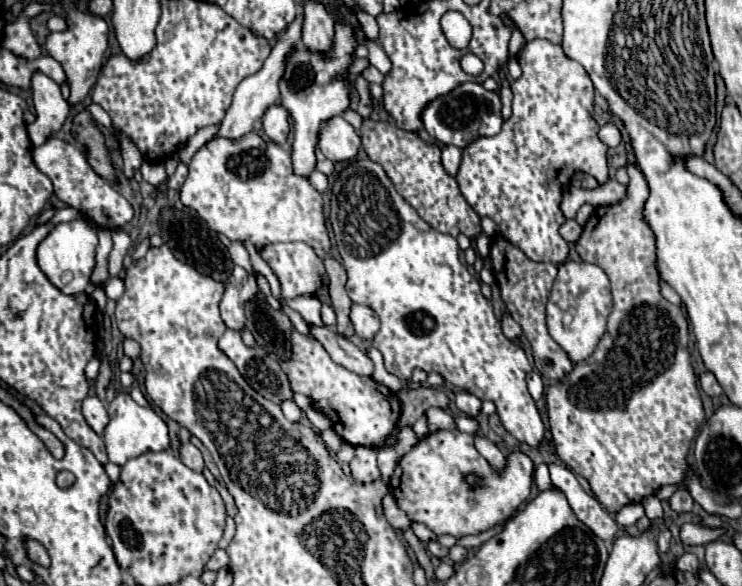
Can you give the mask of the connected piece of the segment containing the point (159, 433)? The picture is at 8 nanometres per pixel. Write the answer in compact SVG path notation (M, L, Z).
M120 392L116 394L116 398L108 404L108 414L110 414L110 422L104 428L104 444L108 450L108 458L110 462L122 466L126 460L140 456L144 452L160 452L160 450L168 450L170 446L170 438L168 438L168 428L164 424L164 420L148 406L138 406L128 392Z

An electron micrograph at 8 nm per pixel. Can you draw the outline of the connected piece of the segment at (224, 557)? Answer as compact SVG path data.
M218 548L214 554L212 554L212 558L210 558L210 562L208 562L208 570L220 570L220 568L226 568L228 566L228 554L222 550L222 548Z

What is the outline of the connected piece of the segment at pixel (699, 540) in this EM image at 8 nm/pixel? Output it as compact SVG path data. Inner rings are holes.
M686 522L680 526L680 540L684 546L696 546L696 544L708 544L712 540L716 540L720 534L724 534L722 530L712 530L712 528L702 528L698 524Z

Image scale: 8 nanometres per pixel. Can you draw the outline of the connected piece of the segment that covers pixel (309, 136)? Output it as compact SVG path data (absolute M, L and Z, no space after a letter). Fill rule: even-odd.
M336 24L336 36L334 36L334 48L330 54L312 54L304 46L298 46L290 56L286 64L286 74L280 80L280 98L282 106L288 110L288 114L294 120L294 150L292 150L292 162L294 170L300 176L308 176L316 168L316 154L314 146L318 142L318 130L320 122L340 116L348 104L348 84L346 84L346 68L354 60L354 48L356 48L356 34L352 26ZM336 74L342 74L342 80L334 80Z

